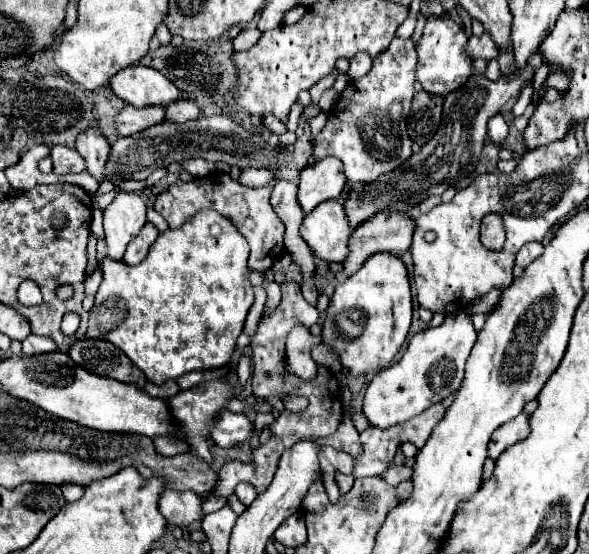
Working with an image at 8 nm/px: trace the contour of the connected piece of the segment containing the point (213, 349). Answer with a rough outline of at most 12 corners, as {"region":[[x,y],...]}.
{"region":[[217,211],[105,259],[87,337],[159,385],[225,367],[253,289]]}

